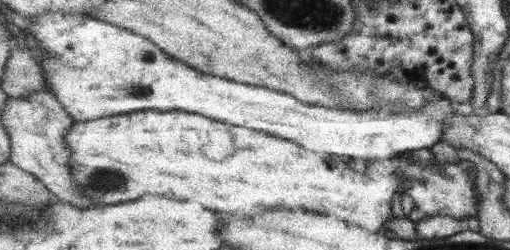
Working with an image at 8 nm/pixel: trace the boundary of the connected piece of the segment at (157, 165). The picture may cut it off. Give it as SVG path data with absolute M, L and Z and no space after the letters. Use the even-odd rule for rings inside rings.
M145 110L126 113L122 117L75 122L66 135L65 143L72 150L70 166L74 181L78 181L76 184L82 189L80 192L90 197L90 200L102 203L136 201L146 193L168 195L170 191L170 195L180 201L198 201L206 209L218 213L226 224L232 217L258 217L264 211L274 209L306 209L314 213L328 213L330 203L344 201L344 221L362 226L372 233L383 232L384 225L393 218L393 204L396 199L392 190L387 190L380 180L372 179L370 169L364 163L358 167L355 158L314 153L294 141L272 135L268 137L268 133L214 121L214 118L198 113ZM236 161L250 161L250 167L240 167Z

